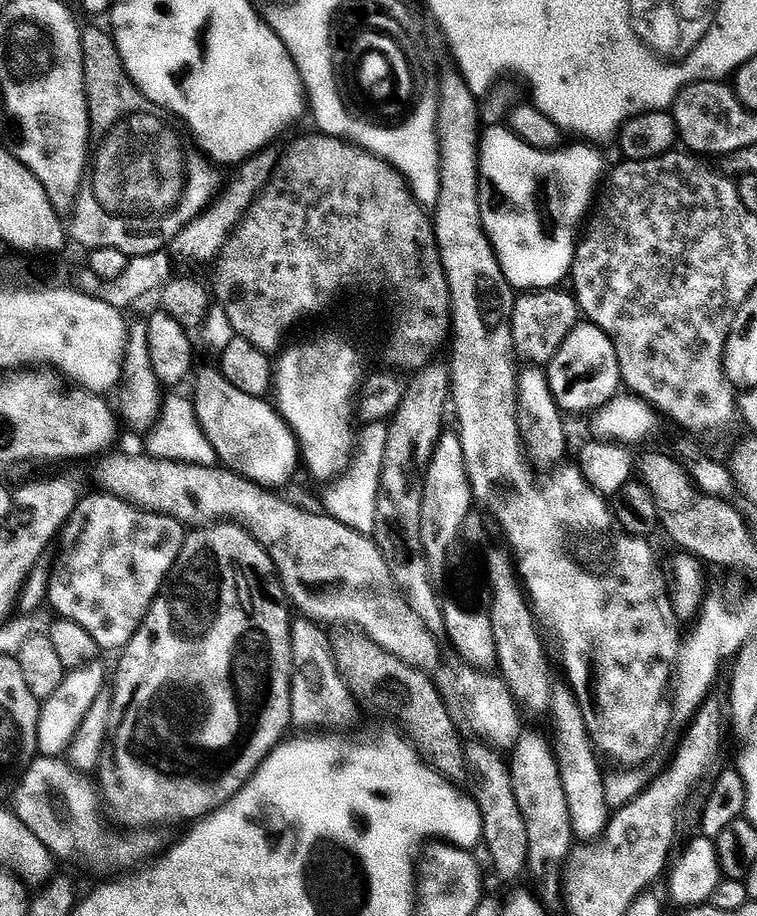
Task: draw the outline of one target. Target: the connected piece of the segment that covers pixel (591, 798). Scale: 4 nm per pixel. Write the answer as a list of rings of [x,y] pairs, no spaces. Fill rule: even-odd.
[[[567,686],[557,687],[552,693],[553,715],[556,716],[560,748],[558,747],[558,763],[562,786],[566,790],[566,806],[570,810],[572,819],[572,834],[577,841],[591,842],[604,832],[610,819],[607,790],[605,788],[605,773],[600,773],[600,764],[596,761],[597,749],[592,737],[588,734],[588,727],[584,715],[577,704],[575,695]]]

